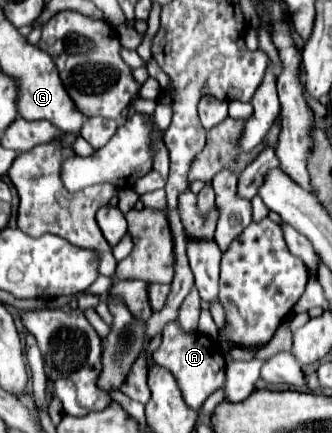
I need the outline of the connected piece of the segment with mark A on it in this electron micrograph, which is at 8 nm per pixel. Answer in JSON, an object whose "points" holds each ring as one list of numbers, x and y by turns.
{"points":[[172,321,164,327,164,339,162,339,158,351,154,353,154,361,174,375,186,405,194,411,198,411,202,407,202,403,224,385,226,363,224,363,224,355,220,351,220,343,208,339,202,333,184,333,176,321]]}

